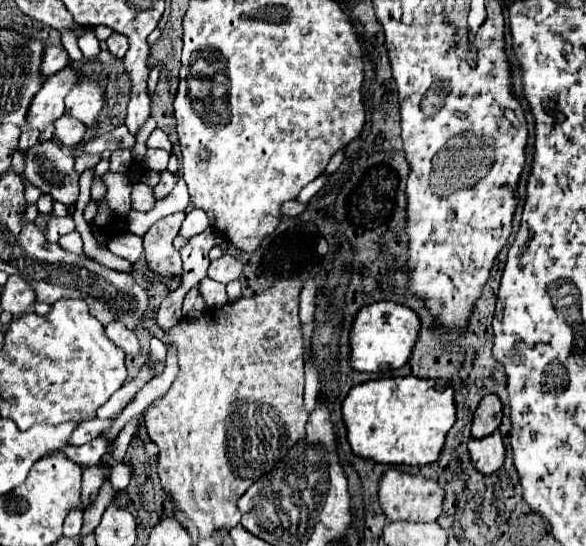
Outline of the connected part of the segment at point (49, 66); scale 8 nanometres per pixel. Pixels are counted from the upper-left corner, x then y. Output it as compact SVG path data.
M50 45L44 51L44 61L42 61L42 73L46 77L58 73L60 69L64 69L64 65L68 65L68 53L62 45Z

